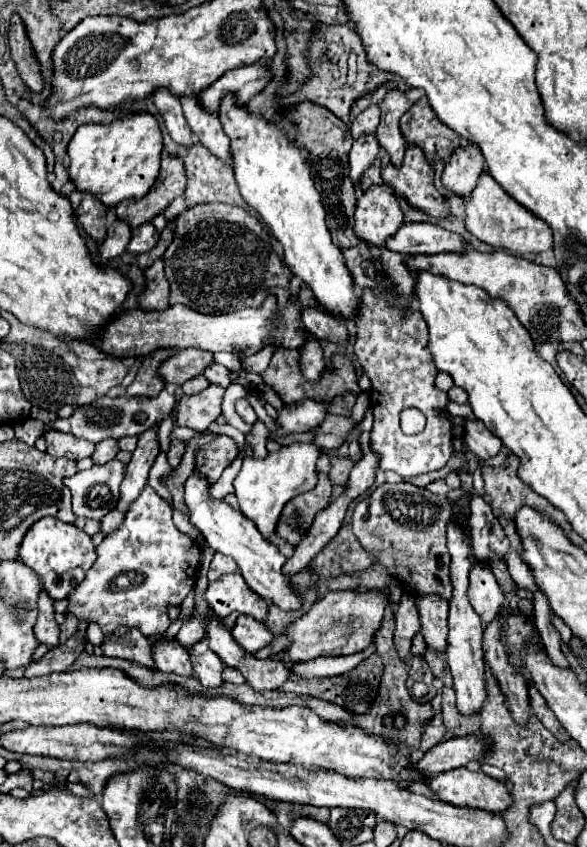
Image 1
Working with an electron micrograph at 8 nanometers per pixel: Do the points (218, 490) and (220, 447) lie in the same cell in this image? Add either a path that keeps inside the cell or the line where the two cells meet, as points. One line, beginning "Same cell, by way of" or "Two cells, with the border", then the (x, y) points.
Two cells, with the border (212, 485), (241, 456)

